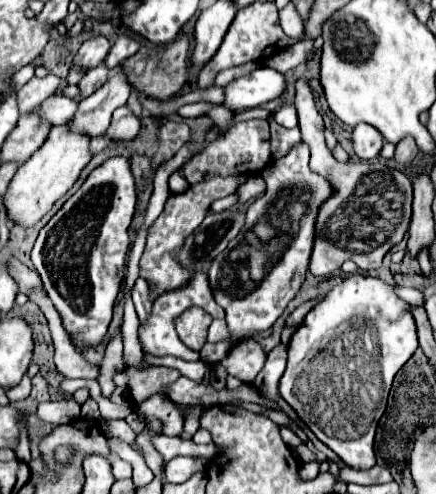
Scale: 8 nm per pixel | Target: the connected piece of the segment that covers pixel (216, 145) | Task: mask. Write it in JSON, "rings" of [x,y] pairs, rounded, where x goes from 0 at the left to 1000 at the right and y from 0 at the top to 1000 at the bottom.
{"rings":[[[567,243],[548,247],[525,263],[516,275],[479,291],[466,308],[443,316],[433,328],[424,328],[424,364],[433,372],[452,372],[479,352],[534,352],[544,344],[589,352],[594,344],[608,340],[608,332],[622,324],[617,308],[617,255],[608,243]]]}

